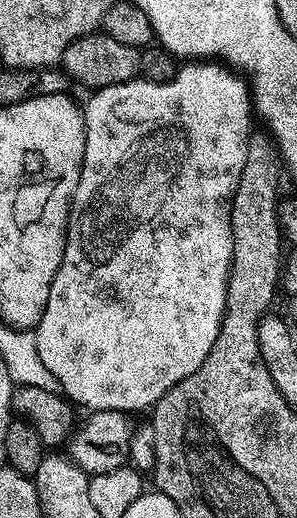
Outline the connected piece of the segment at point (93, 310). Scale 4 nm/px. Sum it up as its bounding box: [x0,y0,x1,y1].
[34,60,252,412]

